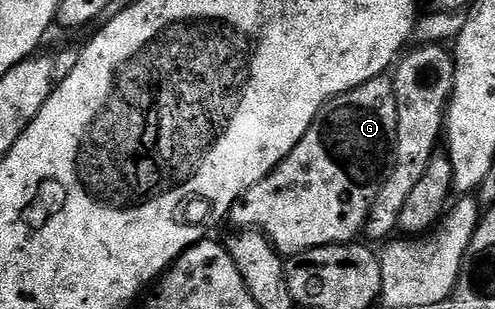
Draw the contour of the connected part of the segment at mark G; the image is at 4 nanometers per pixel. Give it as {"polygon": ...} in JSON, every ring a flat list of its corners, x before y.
{"polygon":[[381,76,370,80,366,84,362,84,358,88,354,88,350,92,339,94,338,97,332,98,320,109,320,115,310,124,306,136,302,136,302,140,298,140,296,147,266,177,258,180,258,184,254,184,254,188,250,188,240,197,240,201,232,208,230,222,238,226,236,228,239,228,241,231,256,231,259,234,263,234,271,242,273,249,281,256,295,256,307,250,322,248,323,246,343,246,355,243,361,237,366,220,370,216,370,208,374,204,378,192,382,192,384,181,388,179,392,167,396,164,397,132,398,104,394,96,391,77]]}

